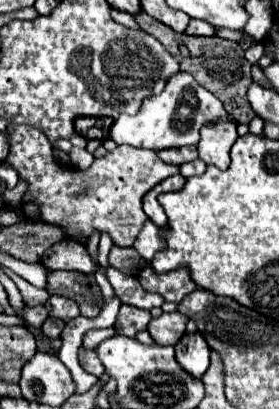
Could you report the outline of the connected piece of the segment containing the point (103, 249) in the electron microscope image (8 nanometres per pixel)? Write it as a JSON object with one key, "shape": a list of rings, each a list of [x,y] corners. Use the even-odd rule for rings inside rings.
{"shape":[[[102,233],[99,240],[98,245],[98,257],[97,262],[102,268],[108,268],[109,262],[108,262],[108,254],[113,245],[113,242],[111,241],[111,238],[107,233]]]}

